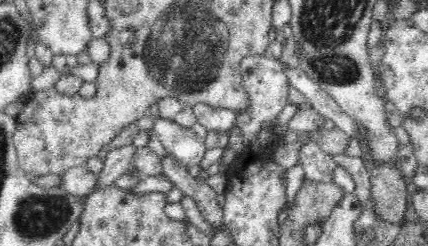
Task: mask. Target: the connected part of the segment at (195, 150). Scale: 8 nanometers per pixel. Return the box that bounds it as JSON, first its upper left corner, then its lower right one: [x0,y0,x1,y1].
[153,116,206,169]

